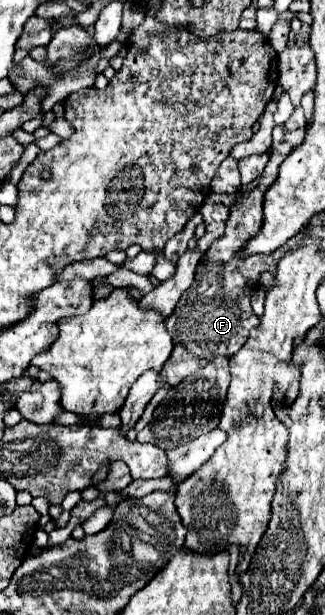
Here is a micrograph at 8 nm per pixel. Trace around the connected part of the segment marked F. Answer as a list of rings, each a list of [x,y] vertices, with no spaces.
[[[301,106],[295,108],[295,112],[287,122],[273,128],[271,160],[265,172],[261,174],[261,182],[255,186],[255,190],[249,190],[247,194],[241,194],[235,200],[229,212],[225,234],[219,240],[215,240],[211,248],[205,252],[203,260],[197,266],[195,282],[191,284],[189,290],[183,292],[175,312],[165,320],[165,328],[171,334],[175,348],[159,374],[161,388],[177,386],[181,380],[185,380],[185,376],[203,368],[219,354],[233,356],[245,344],[249,332],[259,322],[259,318],[251,310],[249,298],[253,290],[259,288],[261,272],[265,270],[275,272],[275,260],[279,260],[279,252],[273,252],[271,256],[251,256],[251,258],[239,258],[237,254],[239,248],[243,248],[243,244],[247,244],[247,240],[255,236],[255,232],[259,232],[263,222],[263,192],[275,182],[279,164],[293,152],[295,146],[299,146],[305,140],[305,128],[307,124]]]

